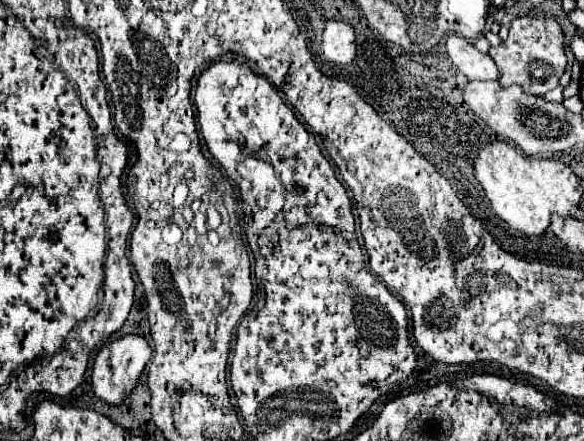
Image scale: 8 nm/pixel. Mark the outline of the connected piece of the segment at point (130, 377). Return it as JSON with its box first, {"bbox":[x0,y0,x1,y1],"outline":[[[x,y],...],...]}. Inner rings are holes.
{"bbox":[91,334,151,406],"outline":[[[127,334],[119,340],[105,344],[95,358],[93,374],[91,374],[91,386],[93,386],[95,396],[103,404],[121,406],[129,398],[131,390],[137,386],[137,380],[149,360],[151,360],[151,348],[141,334]]]}

